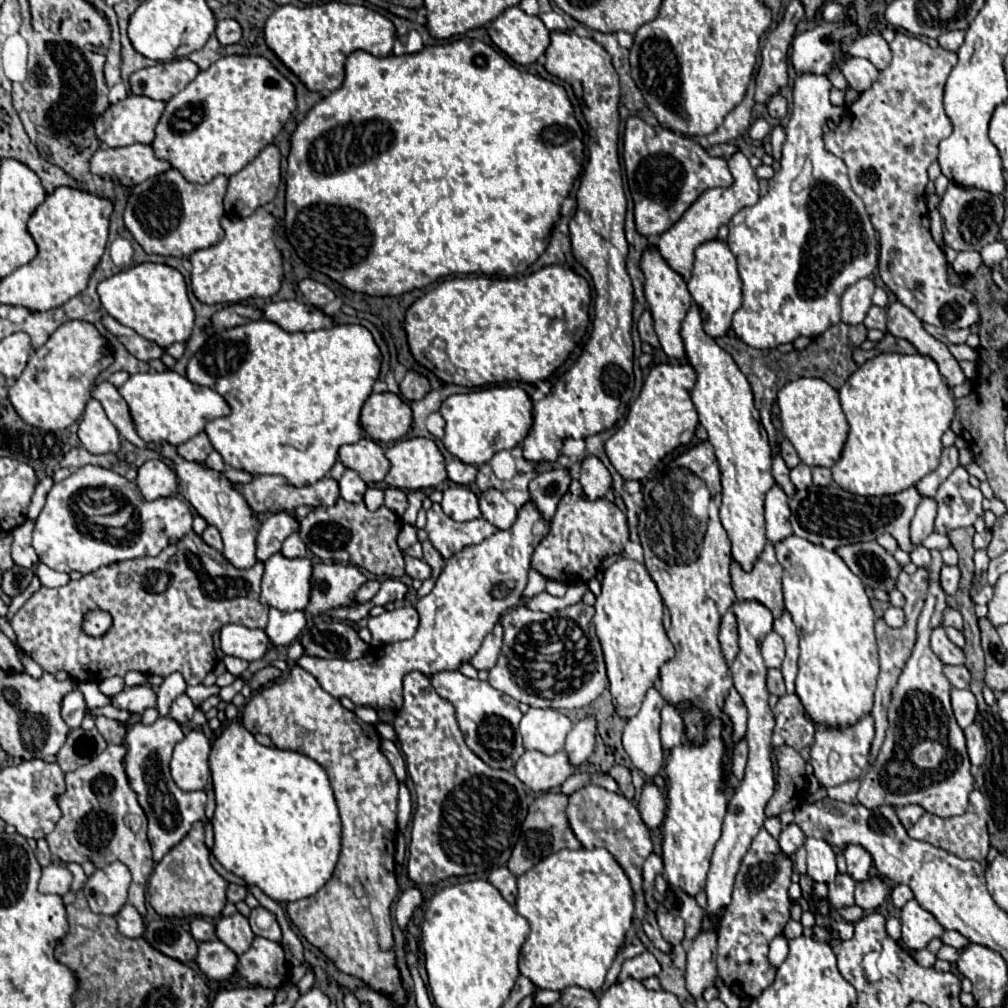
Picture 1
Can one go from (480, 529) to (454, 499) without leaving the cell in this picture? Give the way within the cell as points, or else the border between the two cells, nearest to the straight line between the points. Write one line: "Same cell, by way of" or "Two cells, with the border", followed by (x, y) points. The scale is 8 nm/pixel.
Two cells, with the border (441, 504), (443, 511), (449, 517), (451, 517), (451, 519), (454, 519), (458, 522), (473, 521), (473, 519), (478, 519), (479, 517), (482, 517)

